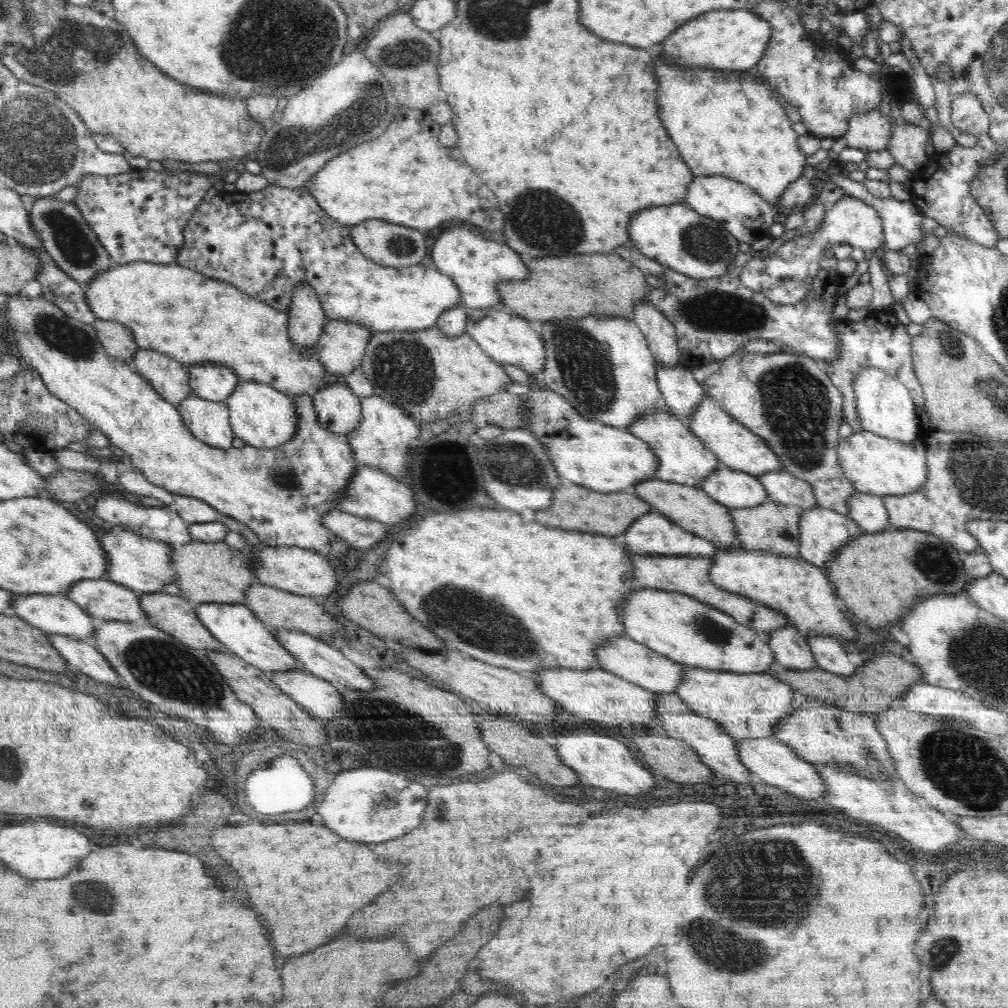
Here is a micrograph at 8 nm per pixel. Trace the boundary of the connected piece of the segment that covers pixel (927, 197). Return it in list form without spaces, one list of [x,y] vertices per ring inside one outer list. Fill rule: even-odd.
[[[990,136],[988,138],[990,140],[978,140],[976,146],[970,148],[956,143],[950,150],[937,154],[925,169],[915,174],[908,186],[915,208],[924,217],[934,218],[949,234],[968,238],[986,248],[995,248],[1001,236],[994,229],[992,221],[985,216],[983,208],[970,195],[970,180],[982,166],[986,166],[988,156],[995,160],[1000,158],[998,145]]]

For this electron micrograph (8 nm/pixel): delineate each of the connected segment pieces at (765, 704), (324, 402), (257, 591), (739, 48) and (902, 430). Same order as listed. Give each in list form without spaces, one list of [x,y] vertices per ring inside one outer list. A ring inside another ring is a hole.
[[[698,667],[684,668],[684,680],[675,692],[692,712],[716,721],[728,736],[739,740],[772,737],[775,723],[792,714],[801,700],[792,686],[769,672],[742,674]]]
[[[343,383],[326,385],[311,393],[318,422],[330,432],[346,435],[362,420],[360,397]]]
[[[254,584],[244,590],[243,603],[254,612],[254,615],[264,621],[264,625],[270,631],[294,630],[314,636],[320,639],[320,636],[326,638],[338,638],[344,634],[342,623],[334,620],[320,604],[314,602],[312,596],[302,596],[292,594],[273,586]]]
[[[749,9],[713,10],[680,26],[655,49],[670,65],[716,71],[753,70],[764,56],[771,26]]]
[[[864,368],[854,384],[854,410],[862,423],[862,428],[906,444],[922,441],[923,428],[920,426],[918,402],[914,395],[897,379],[879,368]]]

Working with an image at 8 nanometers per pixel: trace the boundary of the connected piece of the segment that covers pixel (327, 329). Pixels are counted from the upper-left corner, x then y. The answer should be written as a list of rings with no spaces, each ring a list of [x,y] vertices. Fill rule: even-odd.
[[[329,319],[316,342],[320,364],[334,375],[348,375],[360,368],[372,334],[360,323]]]

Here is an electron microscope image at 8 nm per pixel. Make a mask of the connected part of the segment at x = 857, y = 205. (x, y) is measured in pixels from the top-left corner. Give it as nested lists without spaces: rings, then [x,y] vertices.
[[[844,196],[836,202],[832,210],[827,212],[816,232],[791,238],[773,255],[763,260],[758,257],[751,258],[744,264],[740,280],[744,286],[765,295],[776,304],[794,305],[806,297],[811,289],[824,250],[838,243],[862,248],[867,254],[884,248],[885,236],[880,214],[860,199]]]

